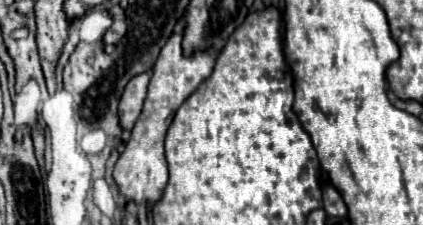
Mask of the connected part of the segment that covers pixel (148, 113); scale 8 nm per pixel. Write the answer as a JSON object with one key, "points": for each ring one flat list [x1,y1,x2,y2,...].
{"points":[[174,33,166,45,162,47,154,69,152,79,148,85,148,97,144,101,144,109,132,129,132,137,126,143,124,153,116,161,114,167,114,181,120,189,120,193,134,201,134,203,154,203,160,199,166,183,168,183,168,165,164,157,164,137,166,131,178,111,178,107,184,103,184,99,204,81,212,75,214,63,216,63,218,51,196,51,190,57,182,53,182,33]]}

